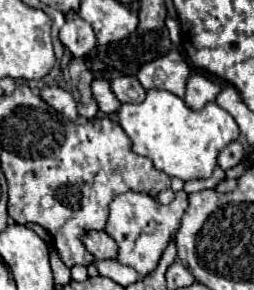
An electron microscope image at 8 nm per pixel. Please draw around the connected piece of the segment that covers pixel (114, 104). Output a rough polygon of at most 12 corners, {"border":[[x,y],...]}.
{"border":[[104,78],[92,82],[92,96],[106,114],[120,106],[110,82]]}

